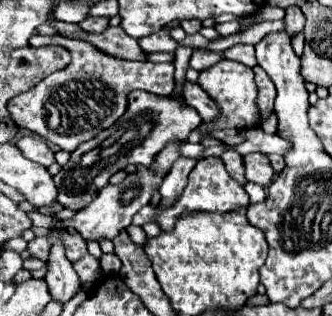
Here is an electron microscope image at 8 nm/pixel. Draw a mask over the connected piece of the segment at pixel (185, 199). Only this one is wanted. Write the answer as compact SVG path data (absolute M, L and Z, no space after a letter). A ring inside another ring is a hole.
M208 156L198 160L198 164L194 166L194 170L188 176L188 184L184 188L184 192L180 194L180 198L176 200L176 204L172 208L168 208L166 212L158 214L154 206L144 206L140 212L134 214L132 224L142 226L150 220L158 220L162 230L172 230L176 218L182 212L194 212L194 210L204 210L204 212L228 212L228 210L236 210L240 206L248 206L248 194L244 190L242 184L236 184L236 180L232 180L224 168L224 162L218 156Z

